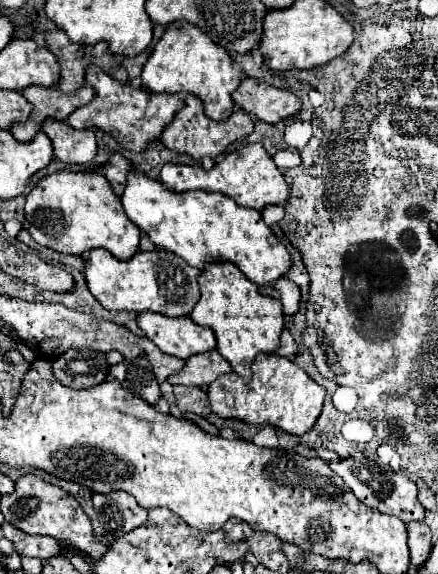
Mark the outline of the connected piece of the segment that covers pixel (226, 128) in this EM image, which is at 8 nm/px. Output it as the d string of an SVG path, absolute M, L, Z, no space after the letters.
M186 95L184 109L180 111L180 115L176 115L176 119L168 127L164 127L164 131L160 135L160 141L168 149L174 149L174 151L180 151L180 153L188 153L194 159L202 159L206 155L210 155L214 159L216 155L224 153L226 147L232 145L236 139L250 135L252 129L254 129L254 123L248 117L248 113L244 113L242 109L236 109L224 123L218 123L218 121L212 121L212 119L208 119L204 115L204 103L202 103L200 97Z

